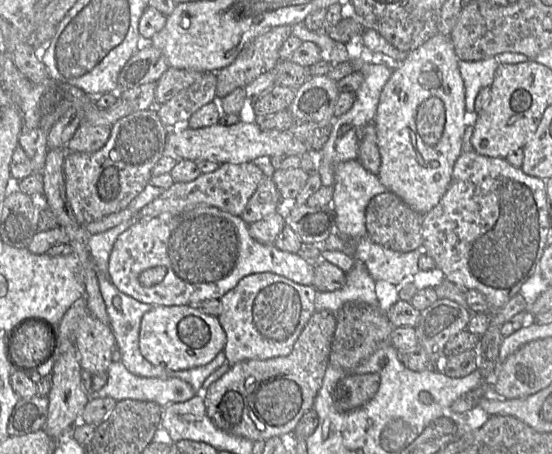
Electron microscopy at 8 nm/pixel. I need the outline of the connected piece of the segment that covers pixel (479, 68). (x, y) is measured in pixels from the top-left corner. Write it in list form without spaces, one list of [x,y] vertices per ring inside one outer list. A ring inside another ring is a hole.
[[[496,57],[478,61],[459,61],[458,67],[464,83],[465,109],[474,112],[475,99],[482,88],[490,87],[500,63]]]

